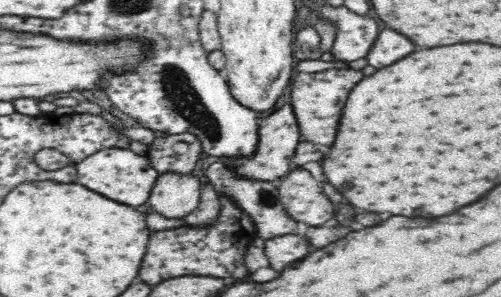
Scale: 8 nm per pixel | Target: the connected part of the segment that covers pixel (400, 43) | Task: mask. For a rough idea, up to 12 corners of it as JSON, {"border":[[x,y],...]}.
{"border":[[382,30],[366,58],[384,68],[414,52],[414,44],[394,30]]}

